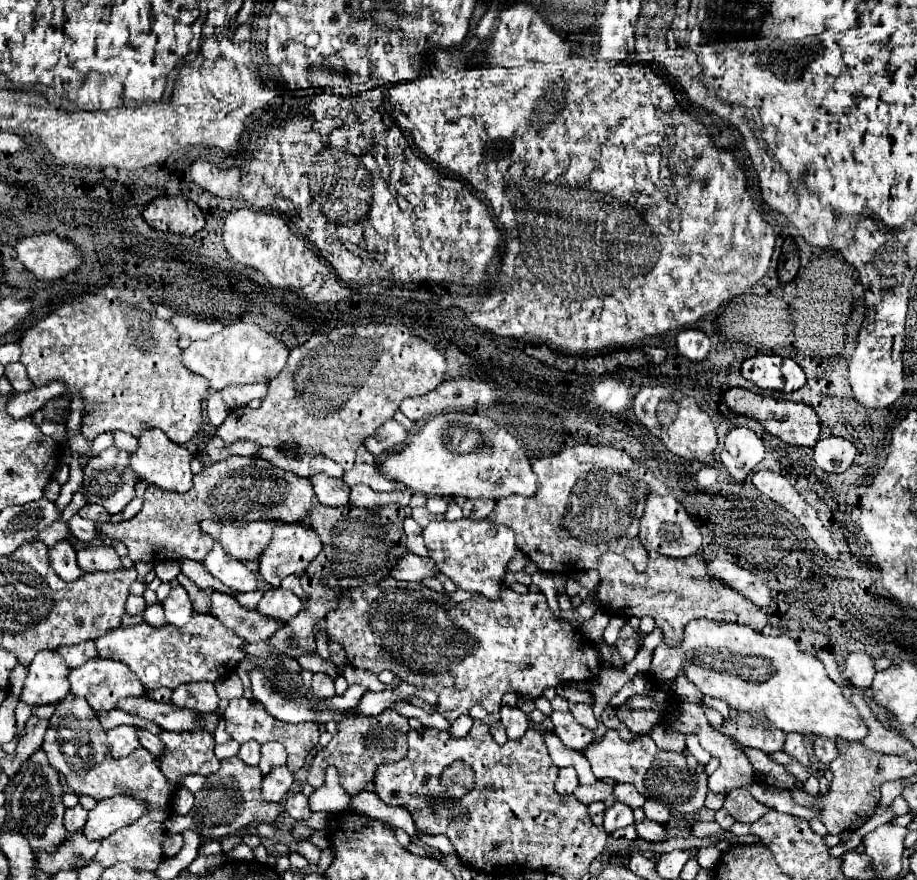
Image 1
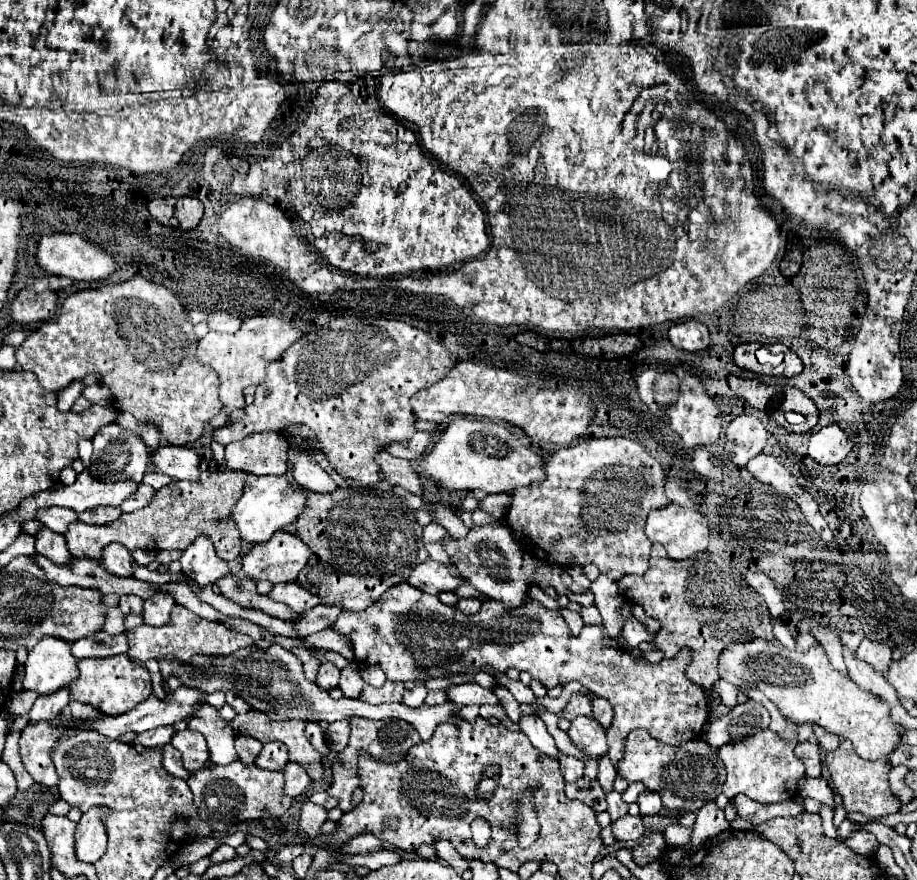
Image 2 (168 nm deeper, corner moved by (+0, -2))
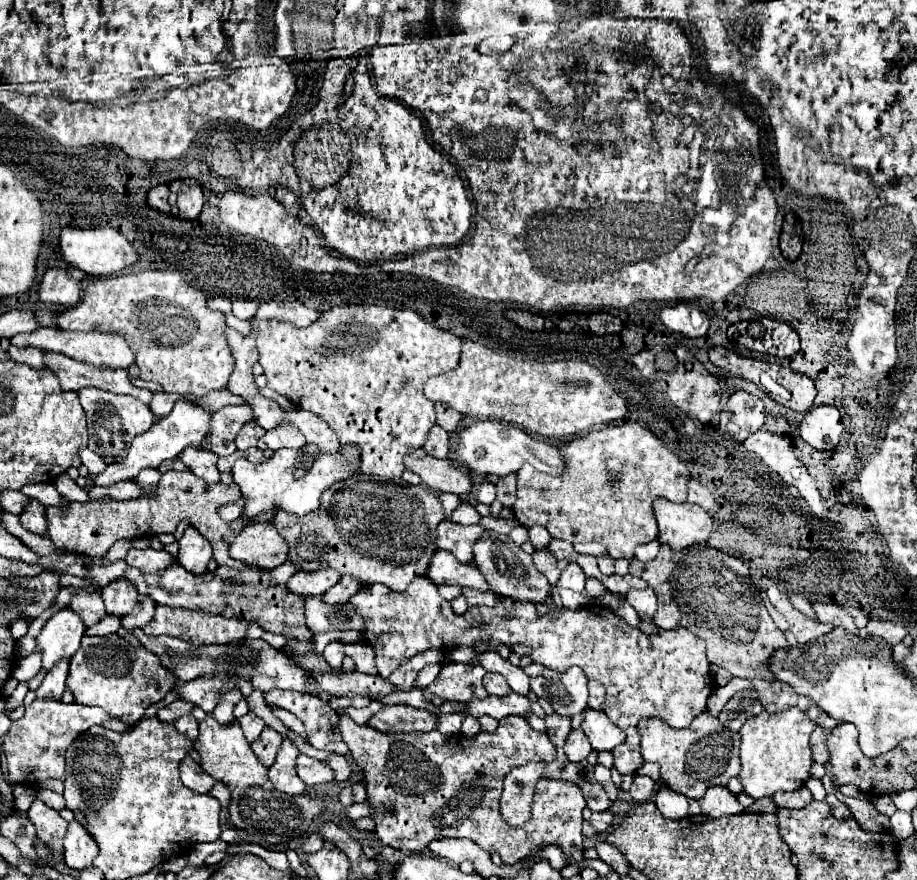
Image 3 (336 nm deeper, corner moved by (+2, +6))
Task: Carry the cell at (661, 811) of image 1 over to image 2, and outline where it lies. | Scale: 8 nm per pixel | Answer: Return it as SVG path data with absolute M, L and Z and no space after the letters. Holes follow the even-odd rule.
M648 789L638 797L636 803L640 807L640 815L658 815L658 811L662 809L660 795L654 791L648 791Z

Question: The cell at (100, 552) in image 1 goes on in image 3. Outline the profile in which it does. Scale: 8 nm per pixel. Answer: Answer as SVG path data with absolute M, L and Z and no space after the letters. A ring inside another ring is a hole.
M130 549L126 553L124 561L126 561L126 565L136 567L144 573L158 573L158 571L170 567L174 563L174 557L170 557L164 549L162 551L156 551L156 549L146 549L146 551Z

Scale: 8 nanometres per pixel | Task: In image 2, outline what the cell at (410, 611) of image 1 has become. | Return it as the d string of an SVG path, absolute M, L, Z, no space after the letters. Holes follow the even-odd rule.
M400 583L398 587L390 587L374 605L366 607L362 613L342 613L332 629L340 631L350 639L354 657L360 665L378 665L390 681L438 679L448 677L452 673L468 673L484 665L494 667L498 673L506 673L506 669L510 667L516 667L518 671L528 671L548 689L578 681L590 693L606 697L614 707L614 721L608 727L608 757L612 765L622 761L624 743L632 729L648 729L654 739L660 739L670 745L682 745L690 739L698 739L702 735L704 723L708 721L706 689L686 679L686 667L692 661L688 649L682 649L674 659L662 659L660 663L650 663L646 659L636 661L630 651L604 645L604 641L612 637L604 631L602 625L584 625L582 631L574 635L564 623L560 611L550 611L538 601L528 601L524 607L506 609L502 603L488 599L482 603L480 615L468 617L458 609L440 603L438 597L418 591L408 583ZM400 607L408 607L410 613L402 615Z

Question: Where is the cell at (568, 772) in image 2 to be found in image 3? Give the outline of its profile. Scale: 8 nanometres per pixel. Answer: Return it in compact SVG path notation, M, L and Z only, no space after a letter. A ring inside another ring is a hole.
M580 729L572 731L568 735L568 739L564 741L564 753L568 755L568 759L572 759L572 763L584 761L590 755L590 751L592 751L592 747Z

